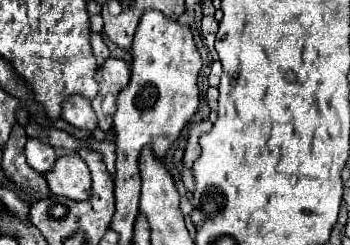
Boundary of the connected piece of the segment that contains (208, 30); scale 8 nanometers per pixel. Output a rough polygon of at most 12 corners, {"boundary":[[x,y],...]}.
{"boundary":[[202,17],[202,35],[214,61],[218,59],[214,49],[214,37],[218,23],[214,17]]}

